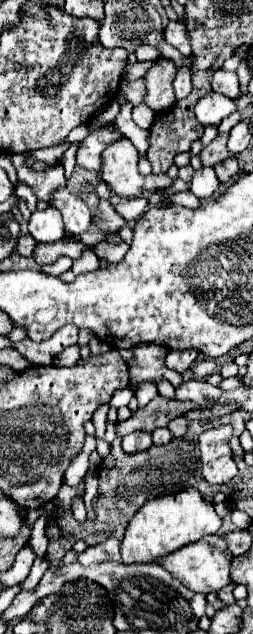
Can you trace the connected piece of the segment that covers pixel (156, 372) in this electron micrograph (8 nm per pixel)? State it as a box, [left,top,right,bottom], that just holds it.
[128,345,182,391]

